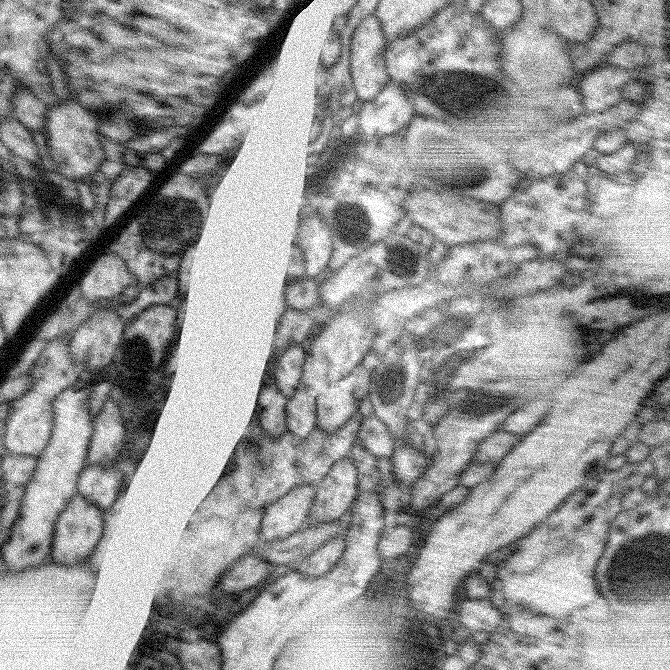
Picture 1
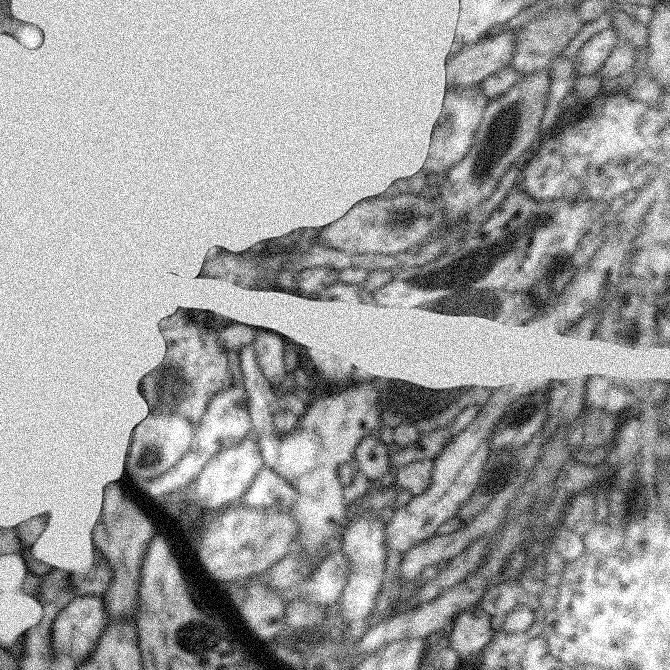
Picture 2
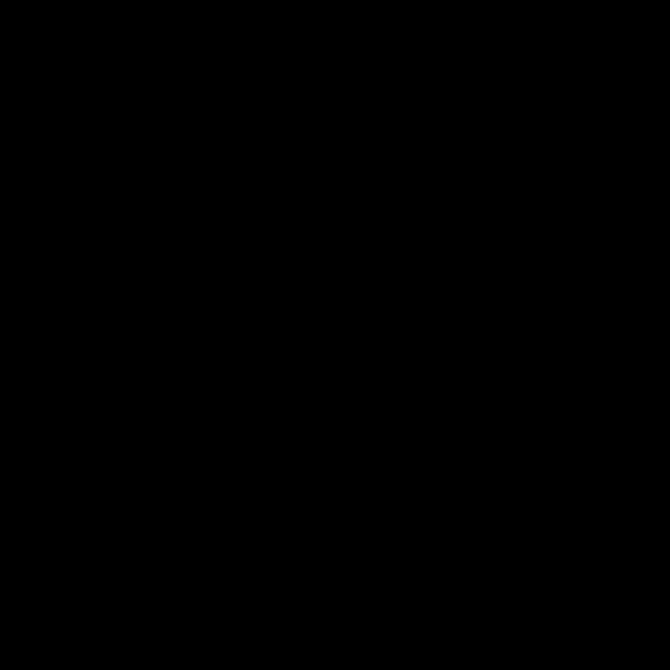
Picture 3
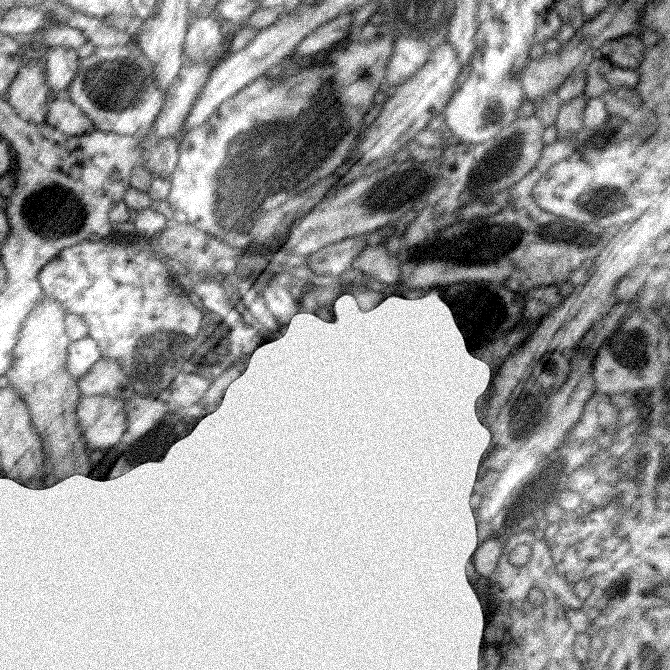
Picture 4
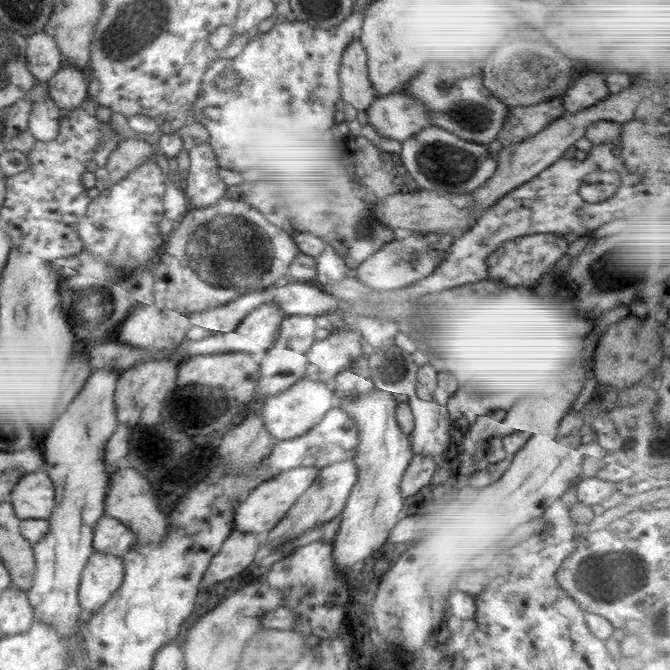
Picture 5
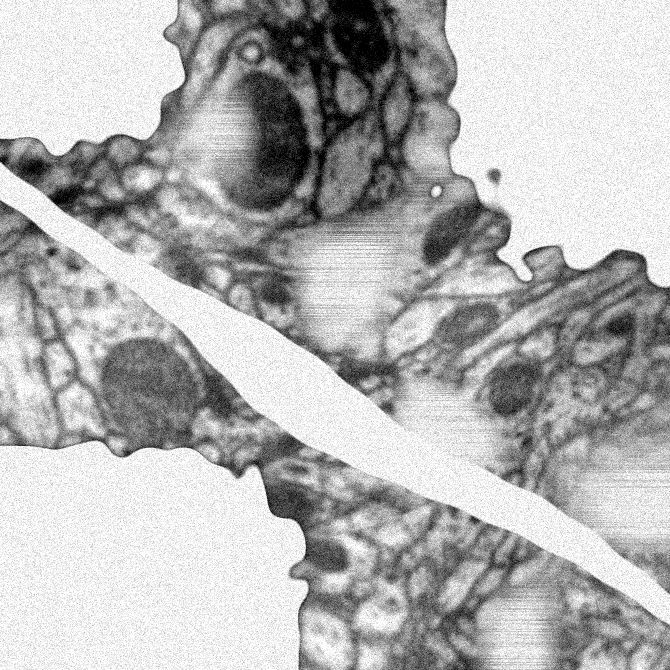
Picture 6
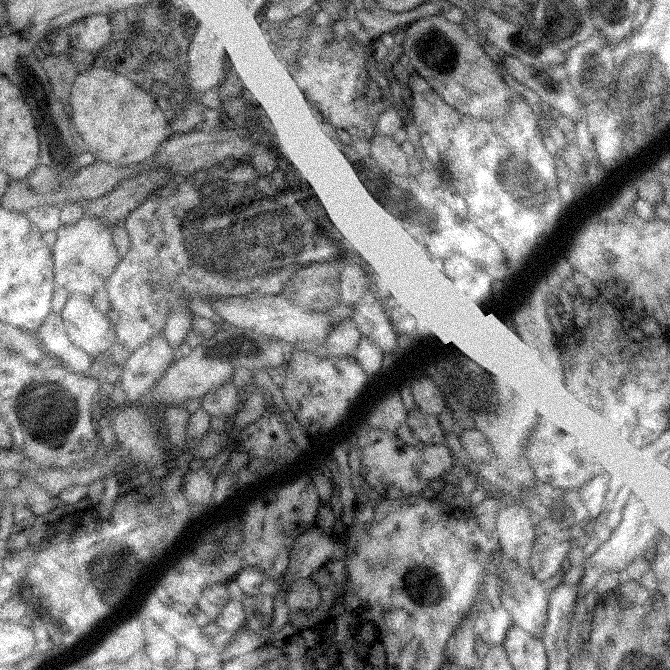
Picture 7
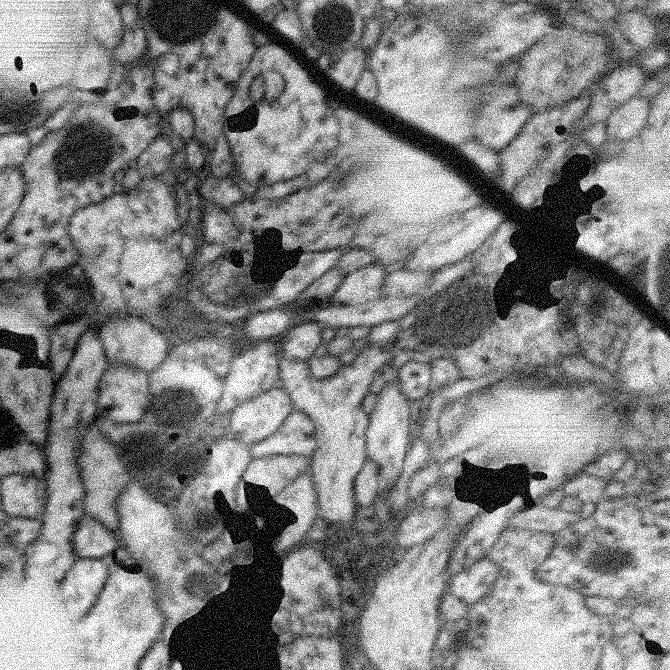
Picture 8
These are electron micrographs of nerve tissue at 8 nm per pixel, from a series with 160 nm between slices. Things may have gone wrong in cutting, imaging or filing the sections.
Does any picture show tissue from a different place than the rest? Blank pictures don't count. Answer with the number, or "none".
7

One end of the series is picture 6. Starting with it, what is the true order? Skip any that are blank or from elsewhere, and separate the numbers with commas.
6, 4, 2, 8, 5, 1

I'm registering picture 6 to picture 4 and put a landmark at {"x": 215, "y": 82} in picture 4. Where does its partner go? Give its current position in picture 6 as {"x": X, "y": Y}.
{"x": 231, "y": 20}

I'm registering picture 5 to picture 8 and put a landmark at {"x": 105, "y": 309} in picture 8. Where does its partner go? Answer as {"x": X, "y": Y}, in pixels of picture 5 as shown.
{"x": 131, "y": 320}

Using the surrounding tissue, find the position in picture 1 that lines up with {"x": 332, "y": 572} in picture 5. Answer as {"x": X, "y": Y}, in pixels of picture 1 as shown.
{"x": 350, "y": 580}

